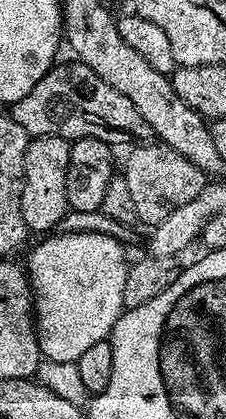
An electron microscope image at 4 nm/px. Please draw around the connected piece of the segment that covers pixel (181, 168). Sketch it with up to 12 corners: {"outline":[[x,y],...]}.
{"outline":[[139,143],[121,174],[154,227],[201,195],[205,174],[162,143]]}

